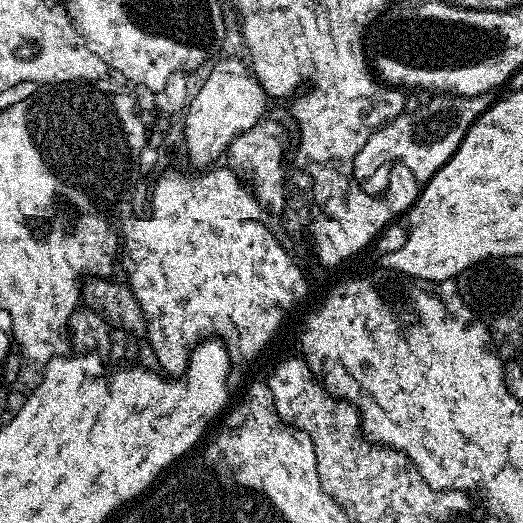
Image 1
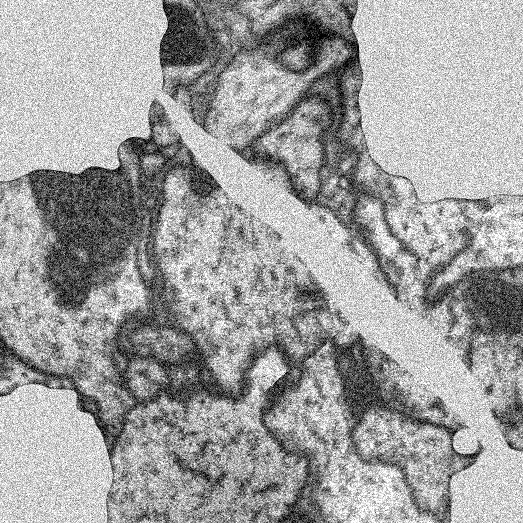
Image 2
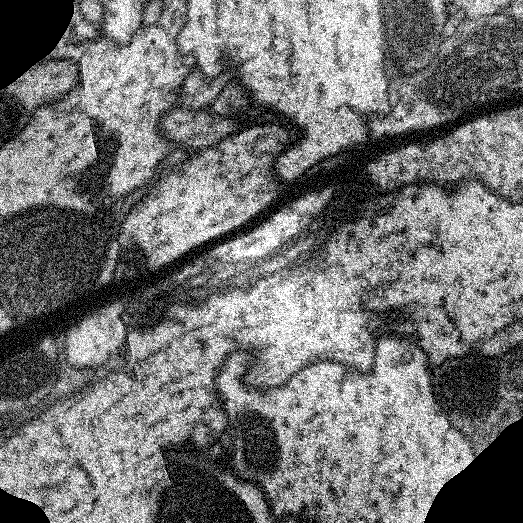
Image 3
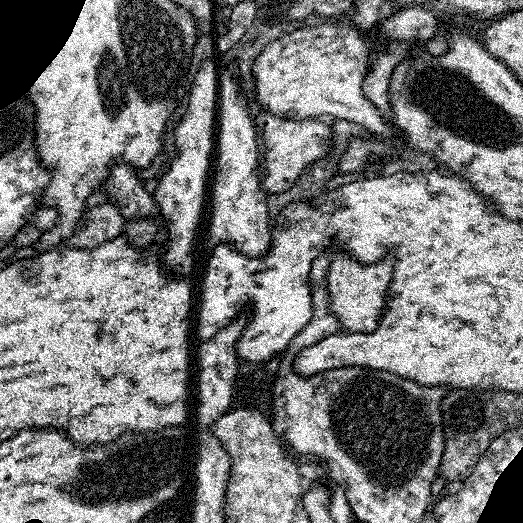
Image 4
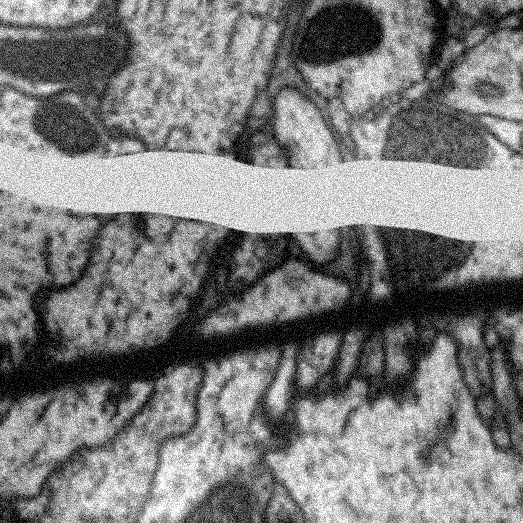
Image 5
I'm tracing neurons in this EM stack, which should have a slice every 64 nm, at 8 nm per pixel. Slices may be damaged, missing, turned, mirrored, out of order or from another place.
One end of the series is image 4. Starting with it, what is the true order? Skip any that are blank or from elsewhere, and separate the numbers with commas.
4, 2, 1, 3, 5

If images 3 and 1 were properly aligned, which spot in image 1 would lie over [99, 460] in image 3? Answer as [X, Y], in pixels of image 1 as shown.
[304, 24]

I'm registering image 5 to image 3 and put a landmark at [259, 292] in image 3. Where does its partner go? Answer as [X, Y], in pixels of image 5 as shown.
[170, 298]

